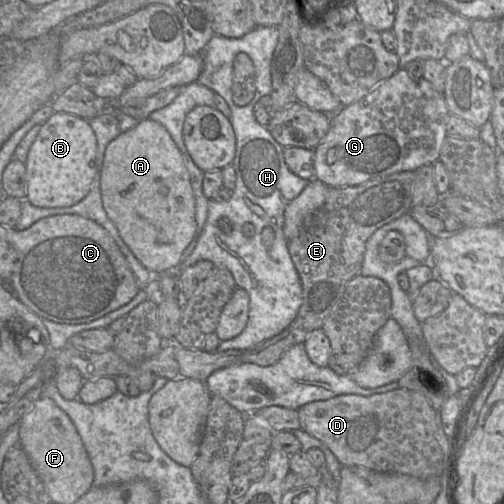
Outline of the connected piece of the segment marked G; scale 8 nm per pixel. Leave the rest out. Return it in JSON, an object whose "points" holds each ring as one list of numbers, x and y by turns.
{"points":[[400,68,365,97,331,115,328,133,314,149,315,179,328,187,350,187,391,174,416,171,439,161,442,145,448,136,450,116,443,93,436,91,424,78,415,79,406,68]]}

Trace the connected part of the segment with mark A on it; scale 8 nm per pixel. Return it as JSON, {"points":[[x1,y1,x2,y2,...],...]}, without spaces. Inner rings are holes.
{"points":[[143,119,108,144,101,169,100,191,107,216,131,252,152,275,165,273,181,262,182,253,196,231,196,203,182,154,163,125]]}

